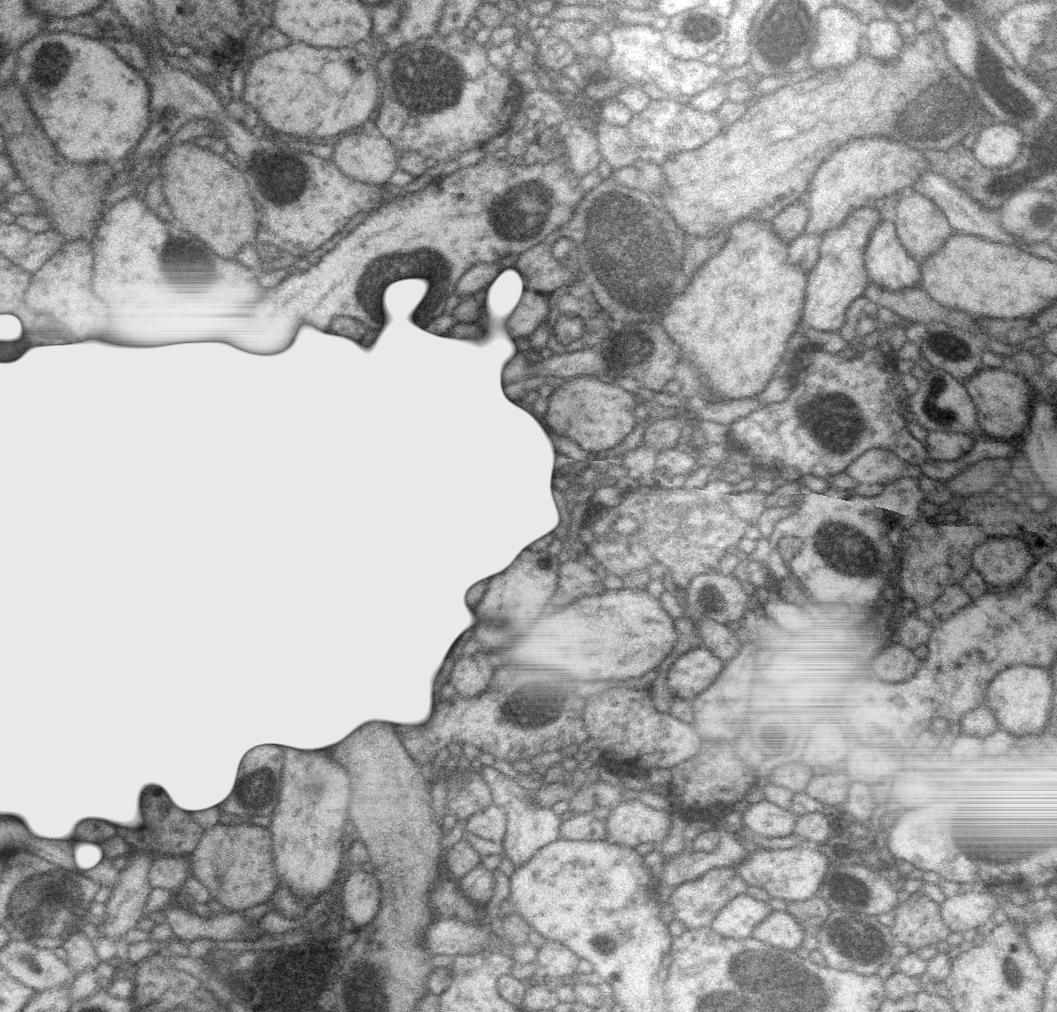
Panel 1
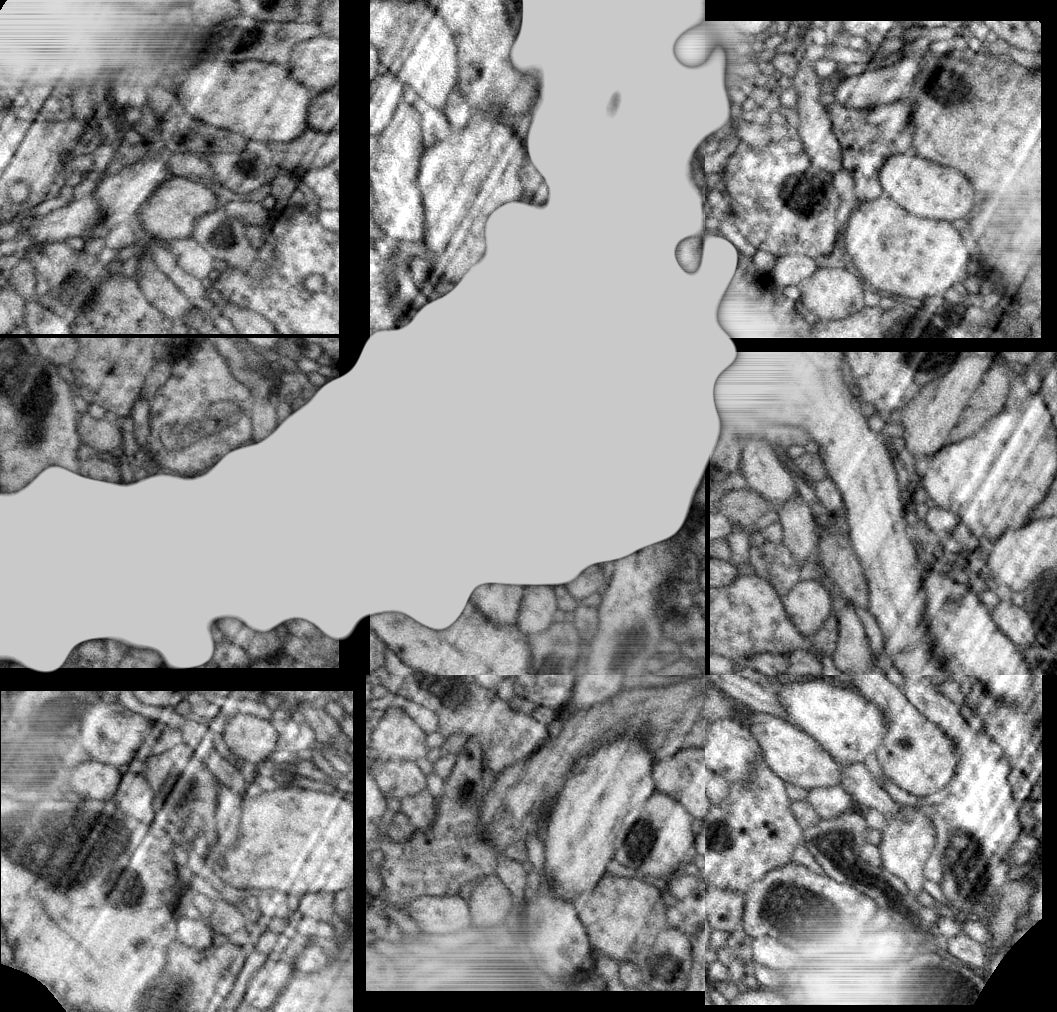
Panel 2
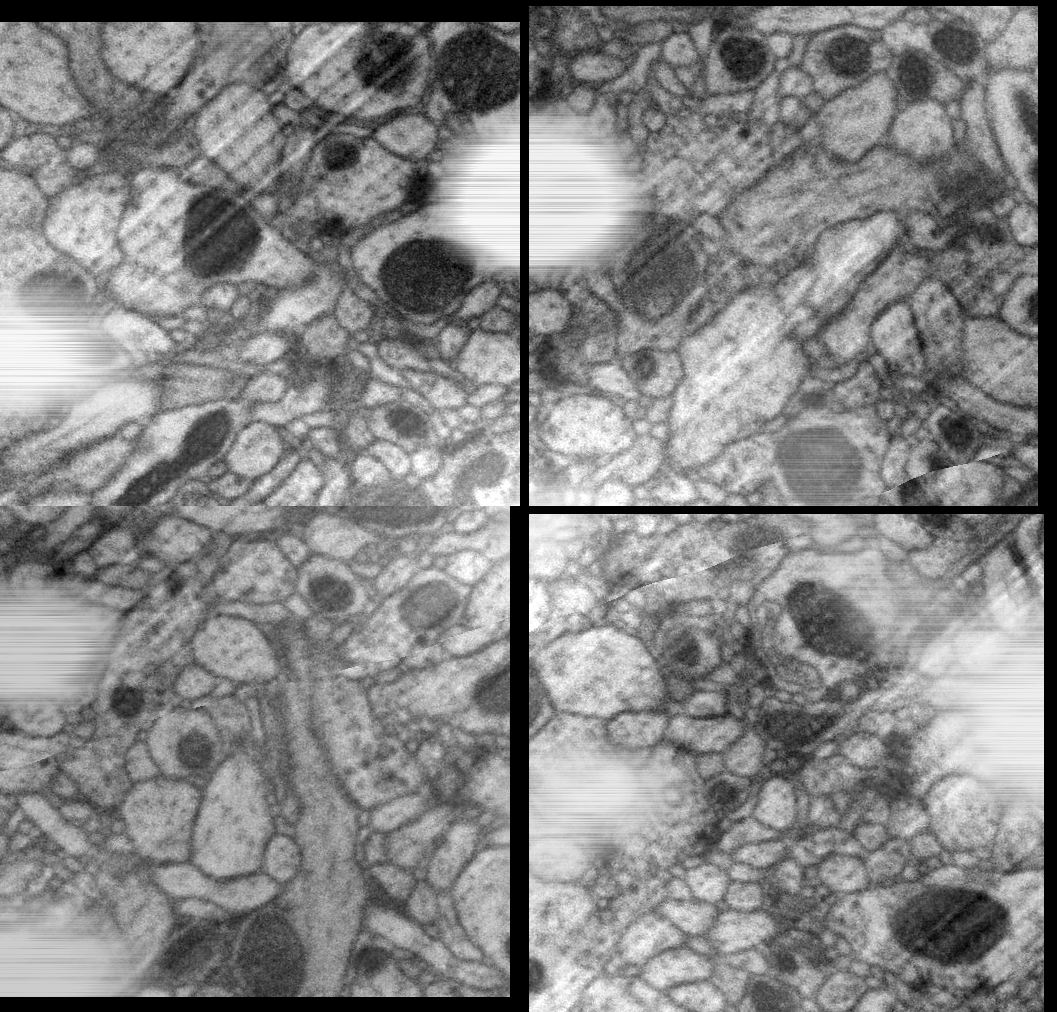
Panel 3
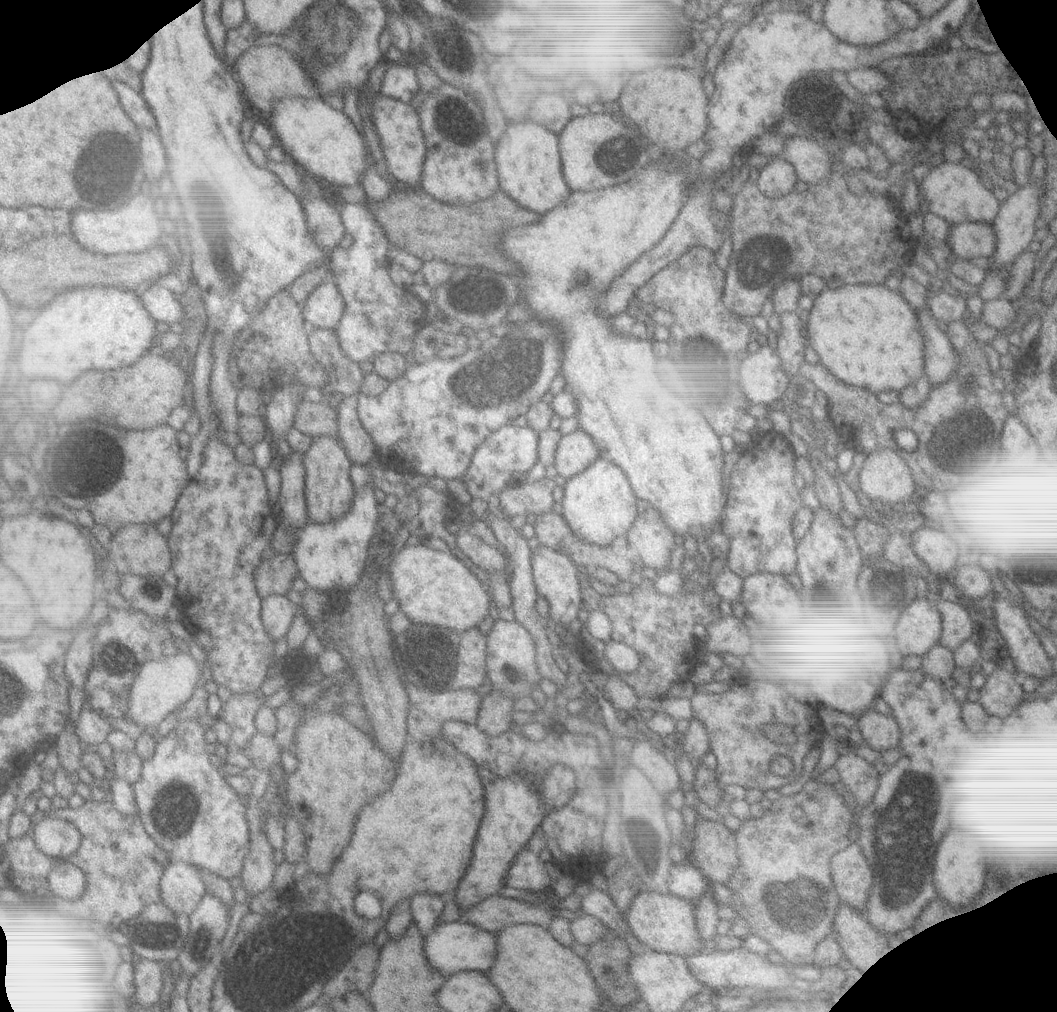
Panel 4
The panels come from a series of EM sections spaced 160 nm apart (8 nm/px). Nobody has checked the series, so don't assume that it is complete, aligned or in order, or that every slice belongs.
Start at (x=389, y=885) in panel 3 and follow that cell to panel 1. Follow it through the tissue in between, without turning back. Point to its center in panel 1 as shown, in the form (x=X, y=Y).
(x=479, y=884)

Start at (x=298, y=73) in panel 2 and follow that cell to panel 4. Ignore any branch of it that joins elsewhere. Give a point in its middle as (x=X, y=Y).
(x=471, y=995)

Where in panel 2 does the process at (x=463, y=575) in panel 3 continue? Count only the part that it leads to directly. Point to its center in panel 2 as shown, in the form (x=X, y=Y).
(x=537, y=610)

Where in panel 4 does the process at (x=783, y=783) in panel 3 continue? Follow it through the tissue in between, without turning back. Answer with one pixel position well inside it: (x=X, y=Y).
(x=917, y=628)

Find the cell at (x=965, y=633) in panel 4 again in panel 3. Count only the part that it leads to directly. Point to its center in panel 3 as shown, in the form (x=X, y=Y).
(x=764, y=853)

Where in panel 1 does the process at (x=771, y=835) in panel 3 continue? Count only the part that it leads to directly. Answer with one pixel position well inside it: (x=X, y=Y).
(x=793, y=775)

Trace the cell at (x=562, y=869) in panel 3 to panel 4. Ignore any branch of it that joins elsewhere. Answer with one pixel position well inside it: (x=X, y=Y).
(x=882, y=476)

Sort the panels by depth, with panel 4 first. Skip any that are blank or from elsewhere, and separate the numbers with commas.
4, 2, 1, 3

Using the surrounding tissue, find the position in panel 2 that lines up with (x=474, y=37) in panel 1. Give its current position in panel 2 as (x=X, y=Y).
(x=790, y=136)

